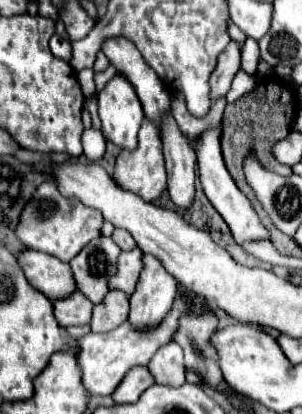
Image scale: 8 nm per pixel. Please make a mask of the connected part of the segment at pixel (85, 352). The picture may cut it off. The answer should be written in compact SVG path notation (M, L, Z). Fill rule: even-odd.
M182 294L176 296L174 300L174 308L170 310L170 314L164 318L162 326L156 326L150 332L138 332L134 330L128 322L124 322L122 326L118 326L112 332L106 334L96 334L96 332L88 332L86 336L82 336L78 340L78 354L76 354L76 362L82 370L82 384L86 386L88 394L102 394L102 396L110 396L114 394L114 390L120 386L122 378L126 376L126 372L138 364L148 364L148 360L154 356L154 352L162 346L168 344L178 328L178 316L186 310L188 302Z

